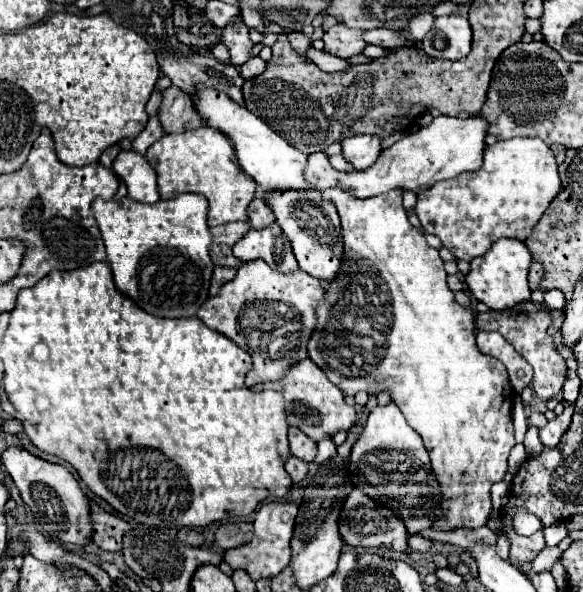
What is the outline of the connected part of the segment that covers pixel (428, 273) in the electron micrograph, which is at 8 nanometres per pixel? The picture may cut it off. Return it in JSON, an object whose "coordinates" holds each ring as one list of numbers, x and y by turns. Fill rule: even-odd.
{"coordinates":[[328,188,322,190,322,196,326,200,332,200,338,208,340,220,342,220,342,240,344,240,344,260,340,264,340,272,336,276,336,280,328,282,324,300,320,300,318,308,316,308,316,332,312,332,310,340,308,340,308,358,320,366,320,370,326,372,328,380,332,384,336,384,344,396,354,396,356,392,364,390,368,394,378,394,378,392,390,392,392,402,398,404,398,408,402,410,402,414,406,416,408,424,420,434,420,438,424,440,424,446,430,454,430,464,432,464,432,474,436,476,438,484,440,484,440,494,444,496,444,500,440,502,440,508,444,508,440,520,436,522,438,530,456,530,456,528,480,528,486,524,488,514,492,510,492,500,490,500,490,488,494,482,504,480,504,474,508,470,508,454,514,448,514,426,512,426,512,398,514,398,514,390,510,386,508,380,508,372,504,368,504,364,492,356,482,354,476,348,474,336,476,336,476,326,474,326,474,314,472,310,462,308,456,300,454,300,454,292,448,288,446,284,446,272,444,272,444,262,438,256,438,250,428,246,424,234,420,230,416,230,408,216,406,210,402,206,402,192,400,190,392,190,386,194,380,194,376,198,366,198,366,200,356,200,350,192,340,190,340,188]]}

